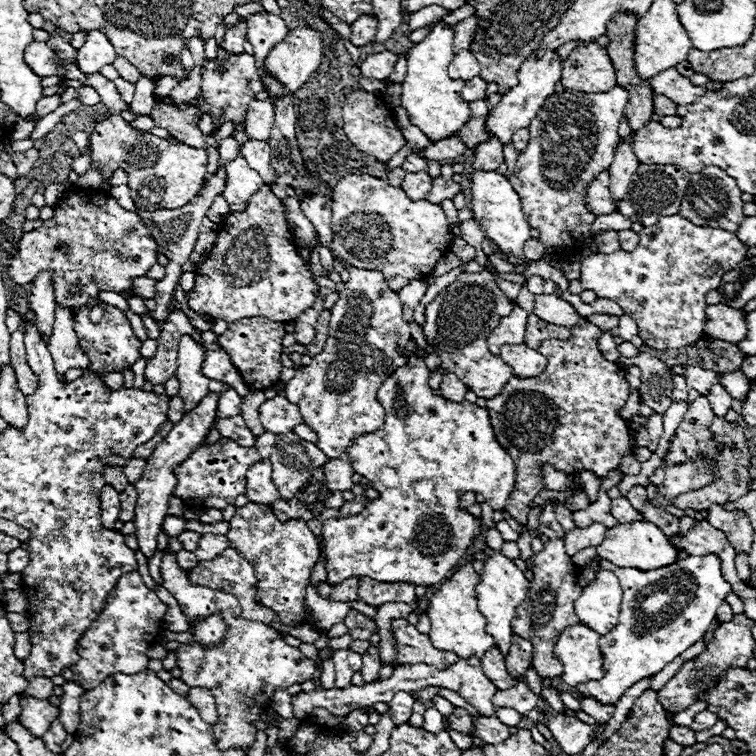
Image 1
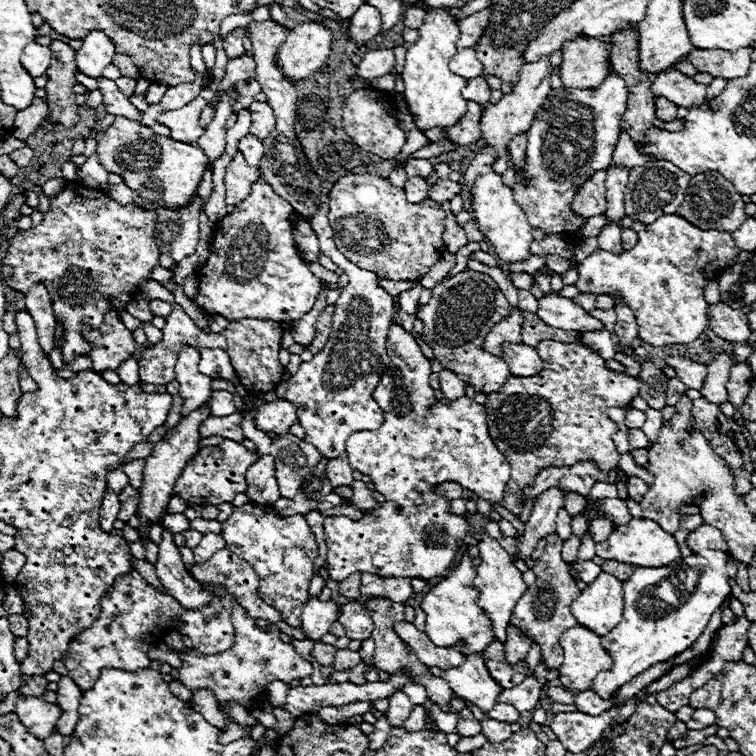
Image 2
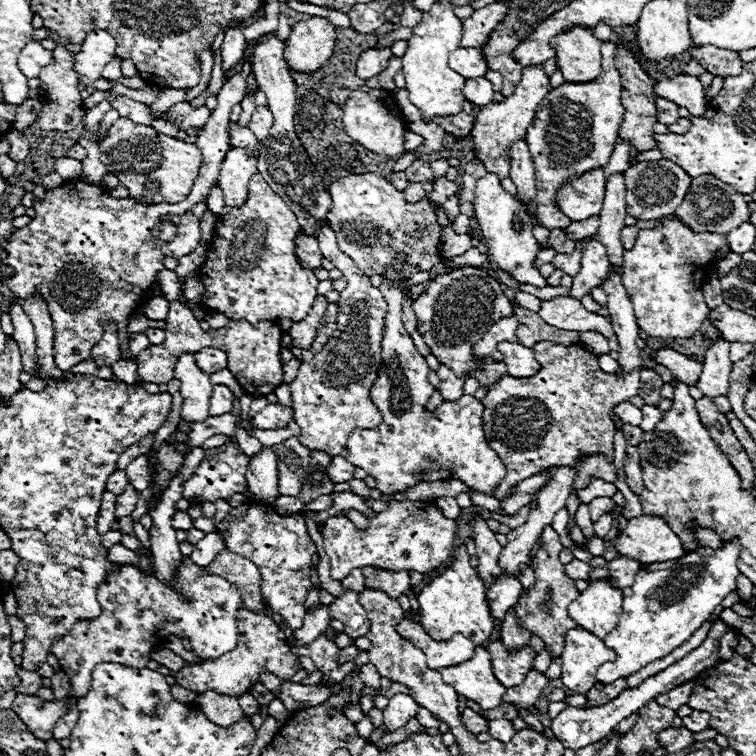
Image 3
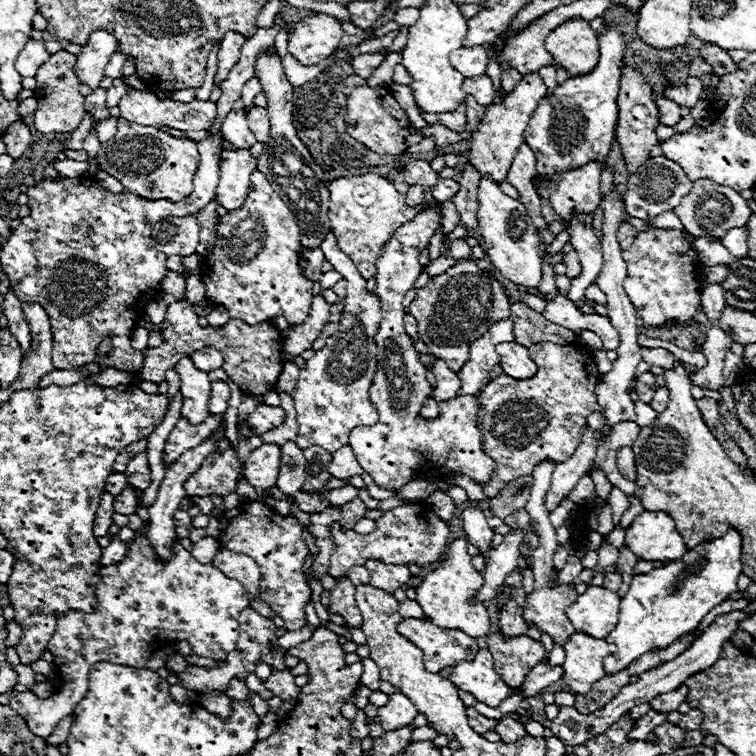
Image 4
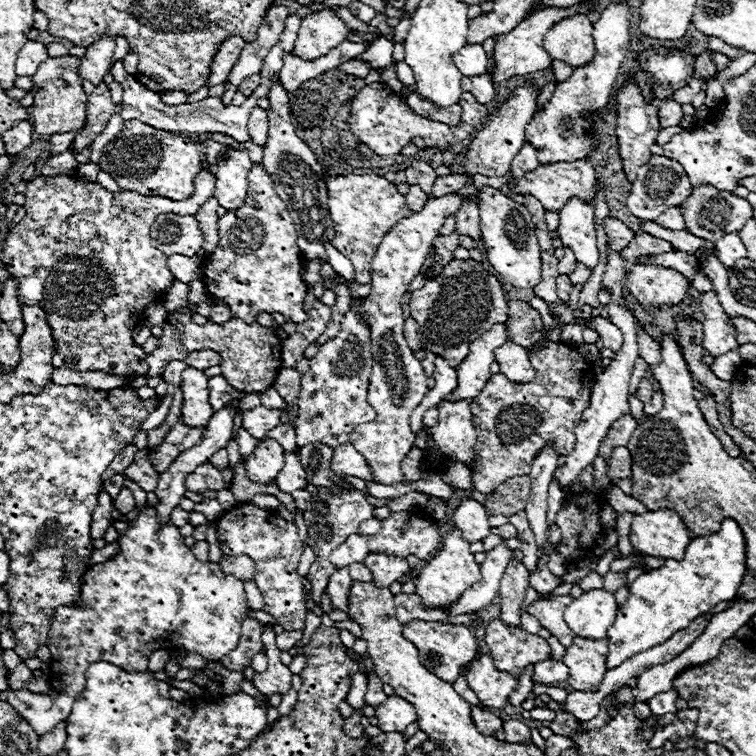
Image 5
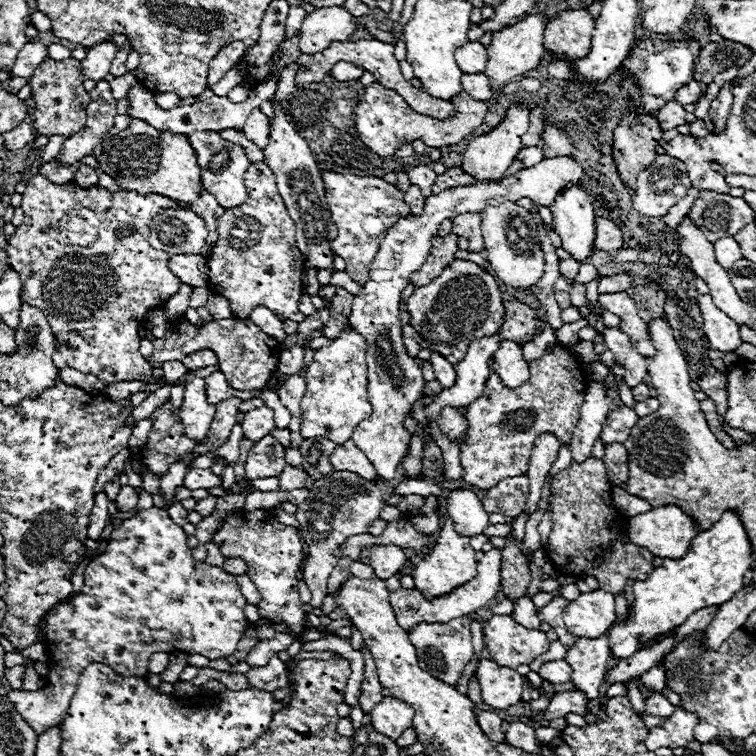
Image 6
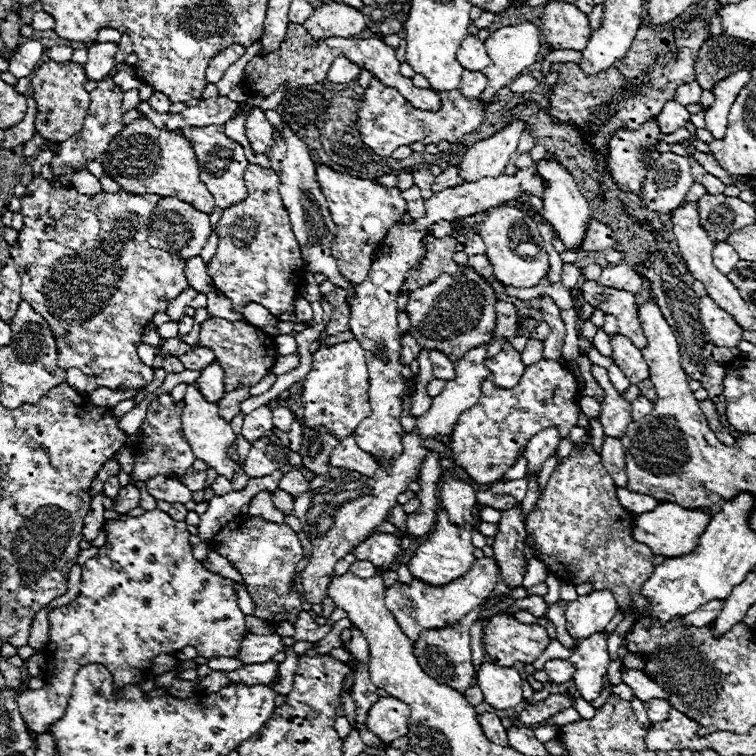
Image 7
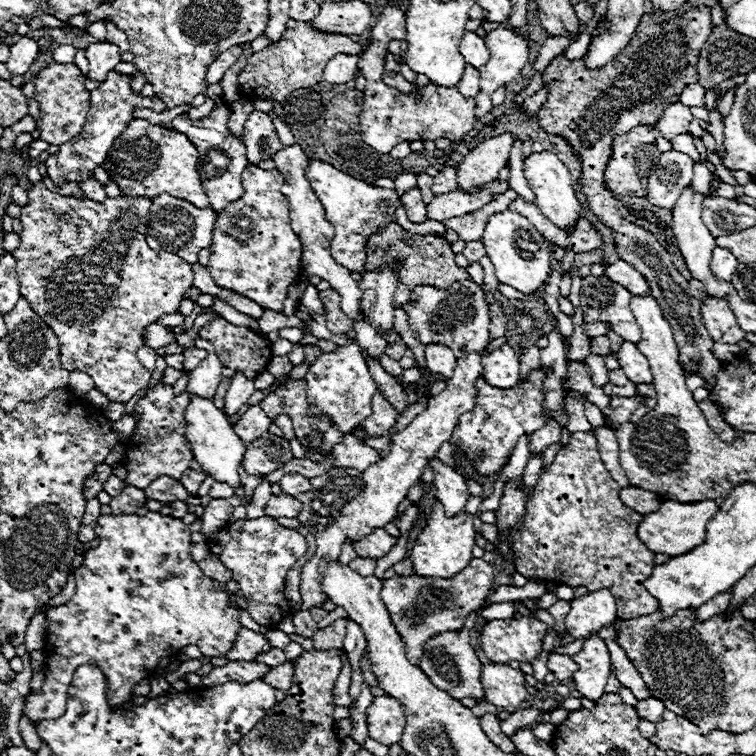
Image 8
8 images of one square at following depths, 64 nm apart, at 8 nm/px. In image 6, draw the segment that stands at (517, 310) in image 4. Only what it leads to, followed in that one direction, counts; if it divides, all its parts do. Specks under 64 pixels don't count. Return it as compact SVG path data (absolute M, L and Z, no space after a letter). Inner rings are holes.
M510 300L504 304L504 310L506 314L498 334L504 340L516 340L518 344L532 340L540 322L536 310L522 302L510 302Z

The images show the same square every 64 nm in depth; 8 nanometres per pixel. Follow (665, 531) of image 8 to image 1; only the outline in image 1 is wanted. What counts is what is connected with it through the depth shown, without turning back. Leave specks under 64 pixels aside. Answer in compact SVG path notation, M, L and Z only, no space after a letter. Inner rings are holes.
M630 522L620 524L606 532L604 542L596 546L596 554L602 560L612 562L620 568L640 568L640 570L654 570L660 566L668 566L676 560L678 550L668 542L668 536L662 534L662 530L652 522Z

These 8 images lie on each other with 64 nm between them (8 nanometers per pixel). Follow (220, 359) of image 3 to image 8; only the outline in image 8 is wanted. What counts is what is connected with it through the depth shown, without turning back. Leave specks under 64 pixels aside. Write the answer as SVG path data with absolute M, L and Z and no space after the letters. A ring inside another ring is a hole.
M188 348L184 354L182 354L182 364L184 364L184 370L190 372L192 368L196 368L196 364L200 364L200 360L204 360L208 356L206 350L202 348Z

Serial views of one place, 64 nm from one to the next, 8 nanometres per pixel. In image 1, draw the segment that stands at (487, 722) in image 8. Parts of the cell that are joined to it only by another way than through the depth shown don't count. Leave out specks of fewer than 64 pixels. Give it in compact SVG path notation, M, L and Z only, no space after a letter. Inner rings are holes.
M454 708L452 716L448 716L448 722L450 722L450 726L454 730L458 730L462 734L470 734L472 732L472 716L464 708Z

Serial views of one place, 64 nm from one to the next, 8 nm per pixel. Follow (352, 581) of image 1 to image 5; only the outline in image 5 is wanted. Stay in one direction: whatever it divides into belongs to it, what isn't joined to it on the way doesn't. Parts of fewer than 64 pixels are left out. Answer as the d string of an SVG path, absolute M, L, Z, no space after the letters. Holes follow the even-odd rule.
M350 564L350 576L352 576L352 580L372 582L372 572L364 564Z

